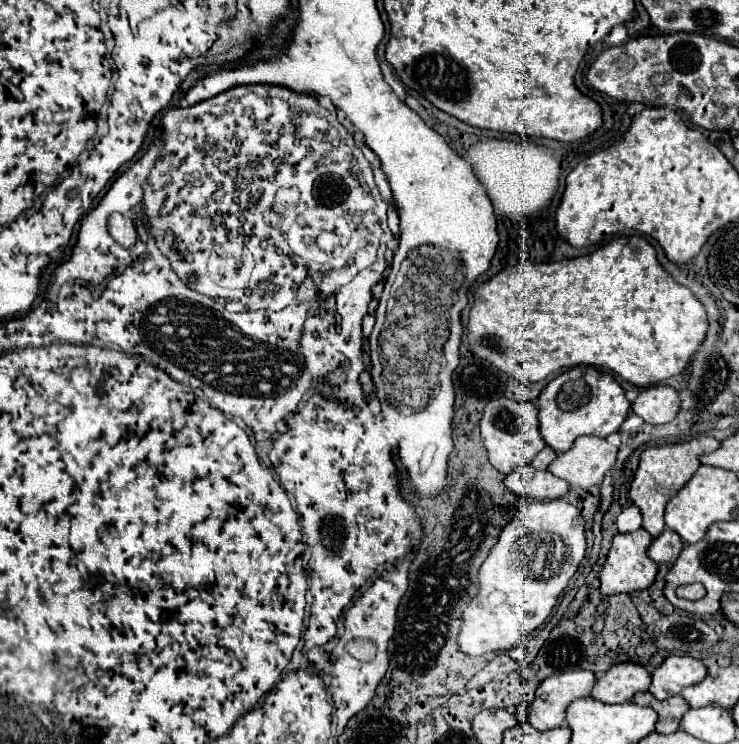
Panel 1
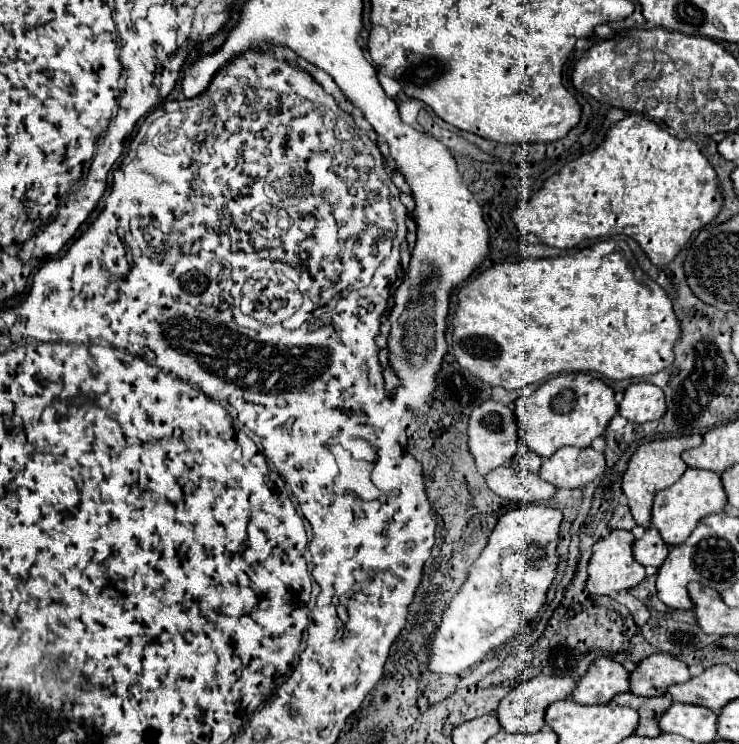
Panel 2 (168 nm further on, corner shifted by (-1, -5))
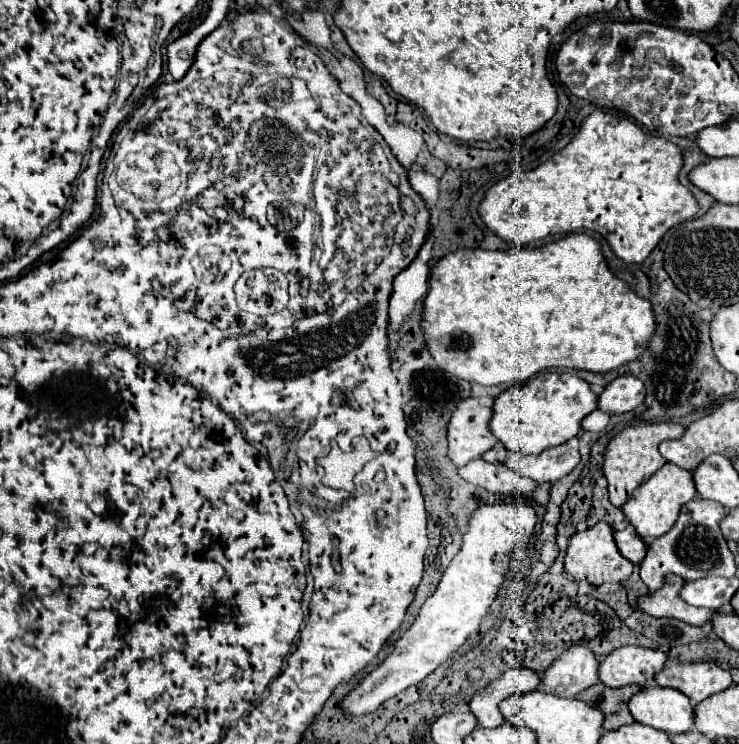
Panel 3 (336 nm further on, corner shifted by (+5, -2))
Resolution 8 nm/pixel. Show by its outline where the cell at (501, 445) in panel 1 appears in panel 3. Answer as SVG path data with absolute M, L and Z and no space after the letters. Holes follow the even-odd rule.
M477 397L465 399L457 405L447 431L449 457L457 467L483 457L497 445L497 439L493 439L493 433L489 431L491 417L491 405Z

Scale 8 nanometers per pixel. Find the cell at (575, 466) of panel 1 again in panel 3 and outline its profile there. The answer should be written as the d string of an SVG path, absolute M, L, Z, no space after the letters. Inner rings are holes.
M557 445L545 449L541 455L519 455L509 453L507 467L513 471L537 481L537 483L555 483L563 477L567 477L581 461L581 455L577 449L571 449L569 445Z

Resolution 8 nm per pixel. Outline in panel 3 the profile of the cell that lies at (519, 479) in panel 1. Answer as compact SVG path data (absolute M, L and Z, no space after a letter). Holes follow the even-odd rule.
M475 459L467 463L465 467L459 469L459 475L489 493L499 493L499 495L511 495L511 493L531 493L535 491L537 483L531 479L525 479L523 475L517 475L513 469L505 465L493 465L487 463L485 459Z

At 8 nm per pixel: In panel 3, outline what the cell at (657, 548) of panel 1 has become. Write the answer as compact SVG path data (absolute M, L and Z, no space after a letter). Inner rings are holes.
M627 525L623 531L615 531L615 543L621 555L635 565L641 563L641 559L645 557L647 543L637 535L637 531L633 531L633 525Z

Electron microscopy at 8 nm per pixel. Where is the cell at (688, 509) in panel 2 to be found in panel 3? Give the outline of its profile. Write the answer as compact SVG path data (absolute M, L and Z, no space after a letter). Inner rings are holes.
M665 463L649 481L637 487L633 497L621 509L625 517L631 521L631 525L637 529L637 533L649 543L665 535L665 531L669 531L669 527L673 527L673 523L677 521L681 507L695 497L697 497L697 489L695 489L691 473L673 463Z

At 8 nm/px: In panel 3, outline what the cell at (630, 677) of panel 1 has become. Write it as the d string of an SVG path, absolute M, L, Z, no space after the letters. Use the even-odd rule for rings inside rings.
M573 645L541 673L541 691L557 697L577 697L585 687L599 683L597 665L599 657L591 649Z

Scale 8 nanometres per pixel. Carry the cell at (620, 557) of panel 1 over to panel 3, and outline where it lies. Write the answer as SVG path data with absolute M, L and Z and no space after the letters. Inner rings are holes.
M597 523L583 533L575 533L569 539L567 555L565 555L565 573L575 581L587 581L591 585L603 585L611 581L625 581L633 573L633 563L629 563L613 543L613 529L607 523Z

